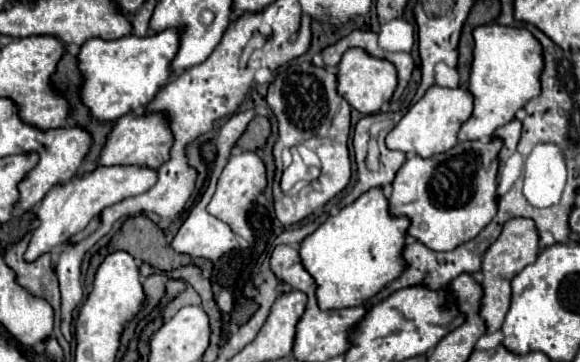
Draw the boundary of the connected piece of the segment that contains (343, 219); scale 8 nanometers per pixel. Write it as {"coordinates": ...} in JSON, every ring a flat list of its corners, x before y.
{"coordinates":[[371,189,355,203,343,207,337,217,329,217,299,245,305,271,315,281,317,305,323,311,363,305,377,295,395,275,399,275,399,255,409,227,407,217,391,217,389,203,381,189]]}

